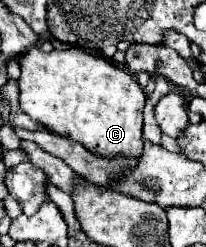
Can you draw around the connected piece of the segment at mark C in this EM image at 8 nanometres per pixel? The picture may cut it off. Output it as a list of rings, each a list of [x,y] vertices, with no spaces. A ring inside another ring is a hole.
[[[39,45],[29,49],[25,55],[19,57],[21,65],[21,77],[19,77],[19,103],[21,111],[27,113],[33,121],[45,125],[49,131],[57,135],[65,135],[81,145],[85,145],[91,153],[103,155],[103,157],[139,157],[143,153],[143,105],[145,105],[145,93],[139,87],[139,83],[129,75],[127,71],[119,69],[105,57],[93,55],[83,51],[81,47],[71,47],[51,53],[45,53]]]

